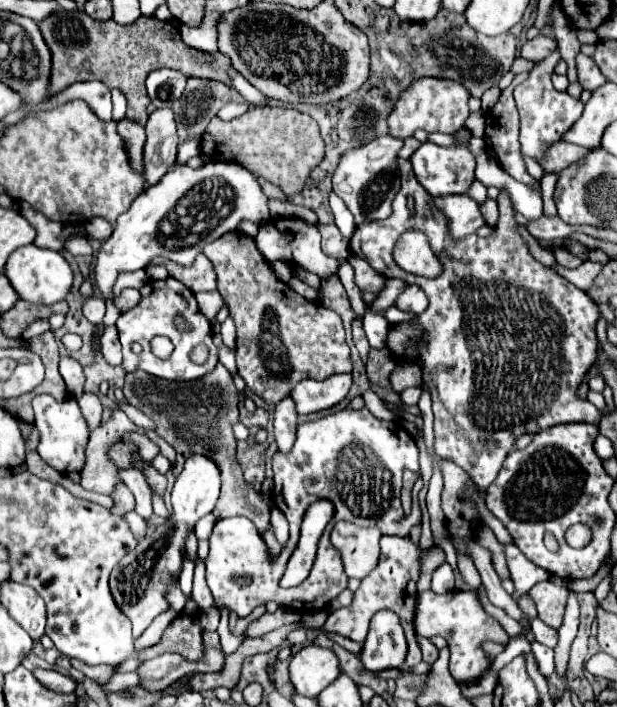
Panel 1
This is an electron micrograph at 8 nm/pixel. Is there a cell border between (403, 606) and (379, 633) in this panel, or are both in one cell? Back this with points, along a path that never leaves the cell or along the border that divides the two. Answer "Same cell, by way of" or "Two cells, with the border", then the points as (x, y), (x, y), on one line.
Two cells, with the border (364, 643), (370, 629), (371, 619), (379, 611), (394, 611), (403, 624), (408, 643), (408, 655), (406, 656), (404, 667)

